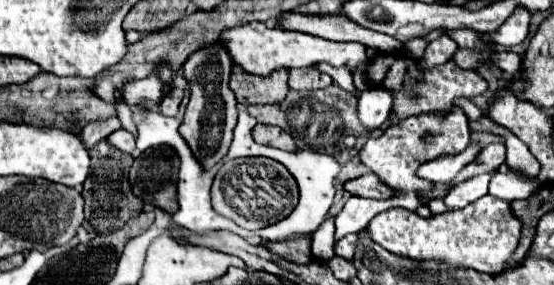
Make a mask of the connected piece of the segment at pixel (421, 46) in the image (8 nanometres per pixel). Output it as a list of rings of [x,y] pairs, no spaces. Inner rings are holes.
[[[415,38],[406,42],[403,45],[403,49],[411,57],[415,59],[420,59],[422,58],[422,55],[424,54],[427,45],[428,42],[426,42],[423,38]]]

